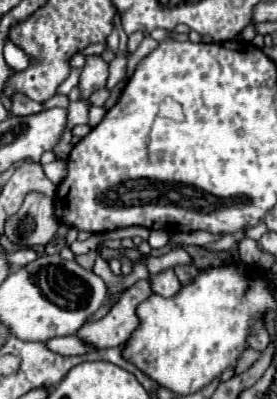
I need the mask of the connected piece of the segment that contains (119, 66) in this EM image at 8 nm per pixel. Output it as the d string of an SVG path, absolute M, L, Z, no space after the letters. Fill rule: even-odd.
M117 56L111 64L109 64L109 78L107 78L107 90L111 90L125 74L125 64L127 64L127 56Z

